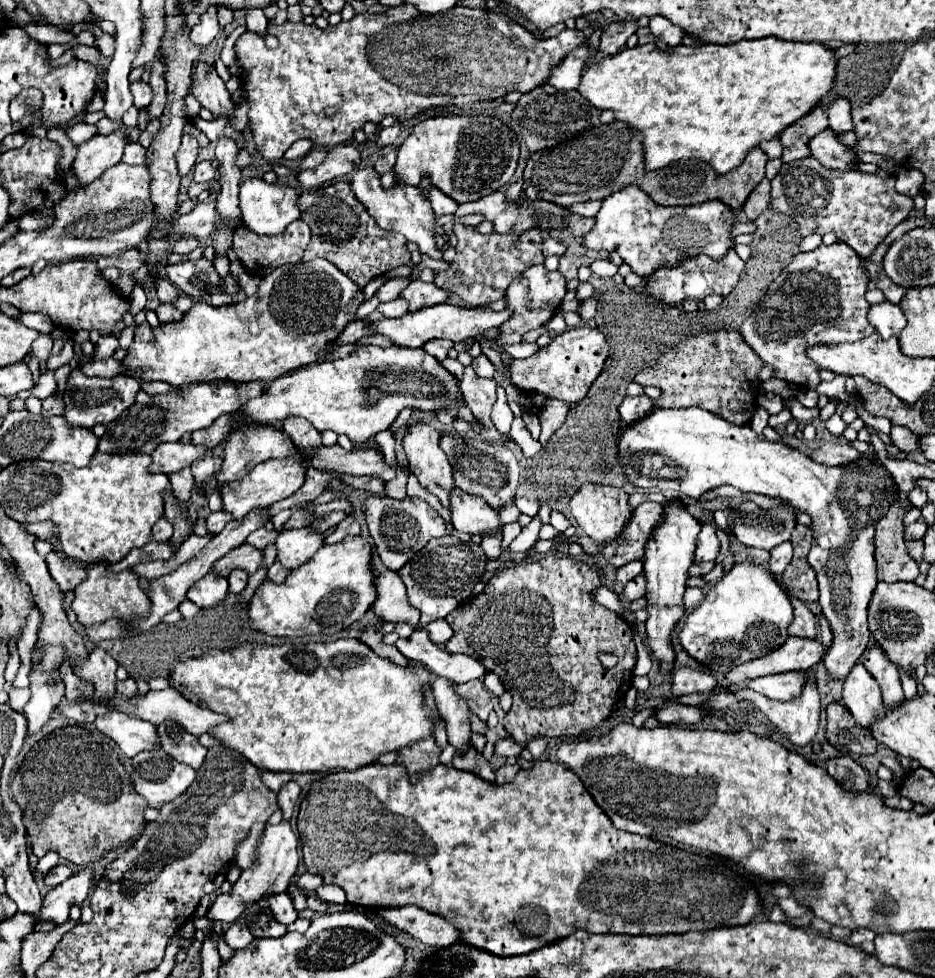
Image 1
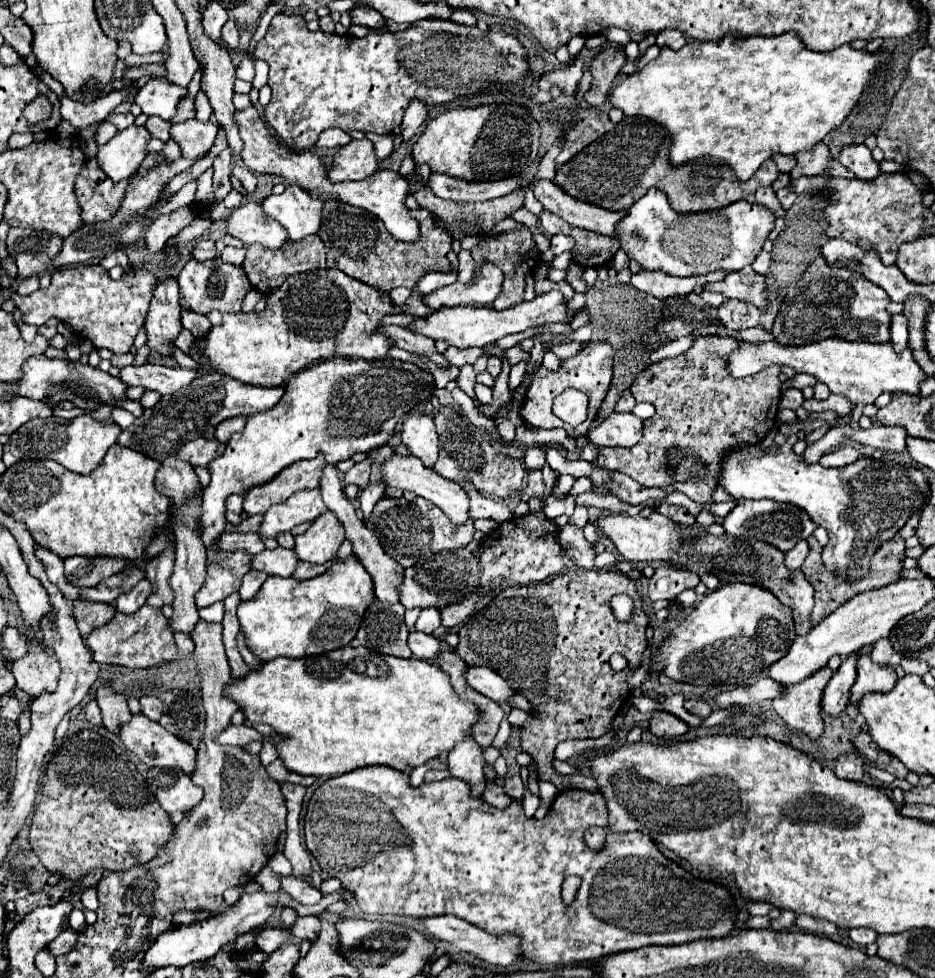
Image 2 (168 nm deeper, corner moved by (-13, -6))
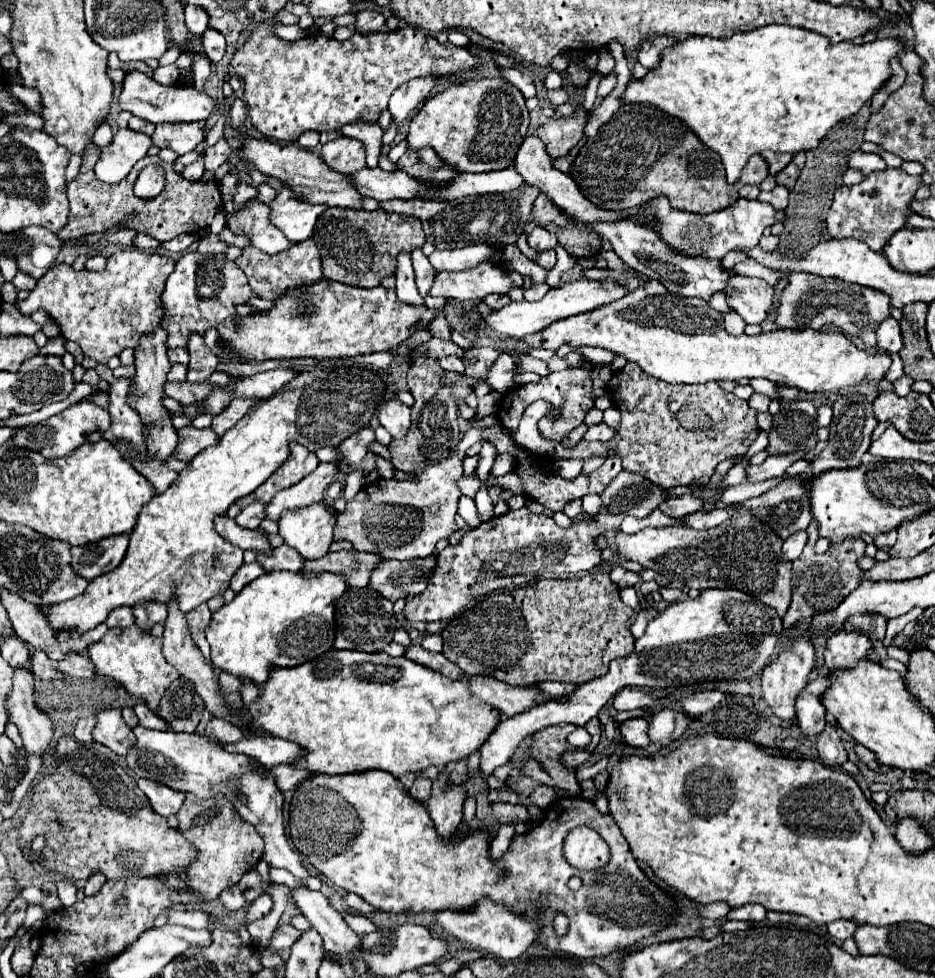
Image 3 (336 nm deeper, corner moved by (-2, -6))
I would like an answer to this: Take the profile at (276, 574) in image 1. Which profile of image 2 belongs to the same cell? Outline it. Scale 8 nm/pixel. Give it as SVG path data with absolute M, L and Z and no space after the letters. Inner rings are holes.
M299 562L297 568L295 568L295 572L293 572L293 578L295 578L295 580L309 580L309 578L315 578L315 576L323 574L329 566L331 566L331 562L329 562L329 564L321 564L321 566L317 566L317 564L311 566L311 564Z

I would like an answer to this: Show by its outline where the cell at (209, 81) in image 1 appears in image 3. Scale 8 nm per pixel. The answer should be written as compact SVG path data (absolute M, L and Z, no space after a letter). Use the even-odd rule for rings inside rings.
M244 136L244 146L242 152L246 160L254 164L256 170L278 178L284 182L292 192L296 192L300 198L316 202L316 204L328 204L328 206L340 206L340 208L358 208L362 206L362 196L352 188L352 182L340 174L328 168L320 156L316 156L310 150L304 150L296 144L276 144L270 140L258 140Z

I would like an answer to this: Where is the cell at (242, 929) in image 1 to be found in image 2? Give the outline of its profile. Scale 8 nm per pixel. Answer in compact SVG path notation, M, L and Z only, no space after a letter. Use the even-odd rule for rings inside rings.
M263 928L259 930L257 938L255 938L255 946L259 952L269 954L273 950L277 950L281 944L287 942L289 930L281 930L281 928Z

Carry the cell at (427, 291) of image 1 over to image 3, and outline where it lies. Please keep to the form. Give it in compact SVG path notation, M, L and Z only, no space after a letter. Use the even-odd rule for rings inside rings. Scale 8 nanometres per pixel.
M484 262L472 270L436 274L430 294L432 296L444 296L446 300L484 300L488 294L508 294L516 286L522 286L522 276L518 272L514 272L514 270L508 272L496 264Z

